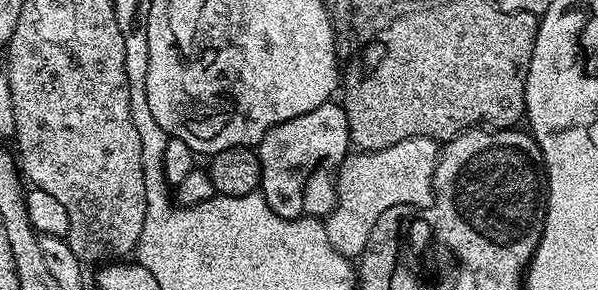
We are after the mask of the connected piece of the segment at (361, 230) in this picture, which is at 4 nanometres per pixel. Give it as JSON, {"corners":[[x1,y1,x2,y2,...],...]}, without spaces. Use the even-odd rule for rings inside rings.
{"corners":[[409,138,392,144,392,148,347,153,338,166,334,183,334,209,324,218,332,248,348,259,357,259,364,244,368,244,372,224,376,224,388,208,409,206,418,211,425,206,426,209,433,207,434,173,439,153,439,143,433,138]]}

